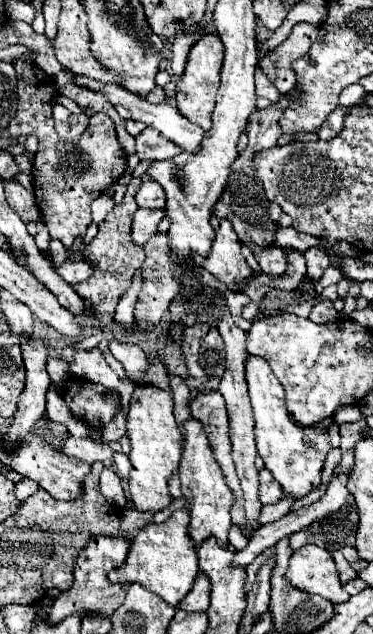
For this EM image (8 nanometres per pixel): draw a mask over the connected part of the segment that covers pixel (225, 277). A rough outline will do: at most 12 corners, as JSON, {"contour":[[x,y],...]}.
{"contour":[[213,216],[211,254],[195,262],[229,290],[253,274],[231,222]]}

